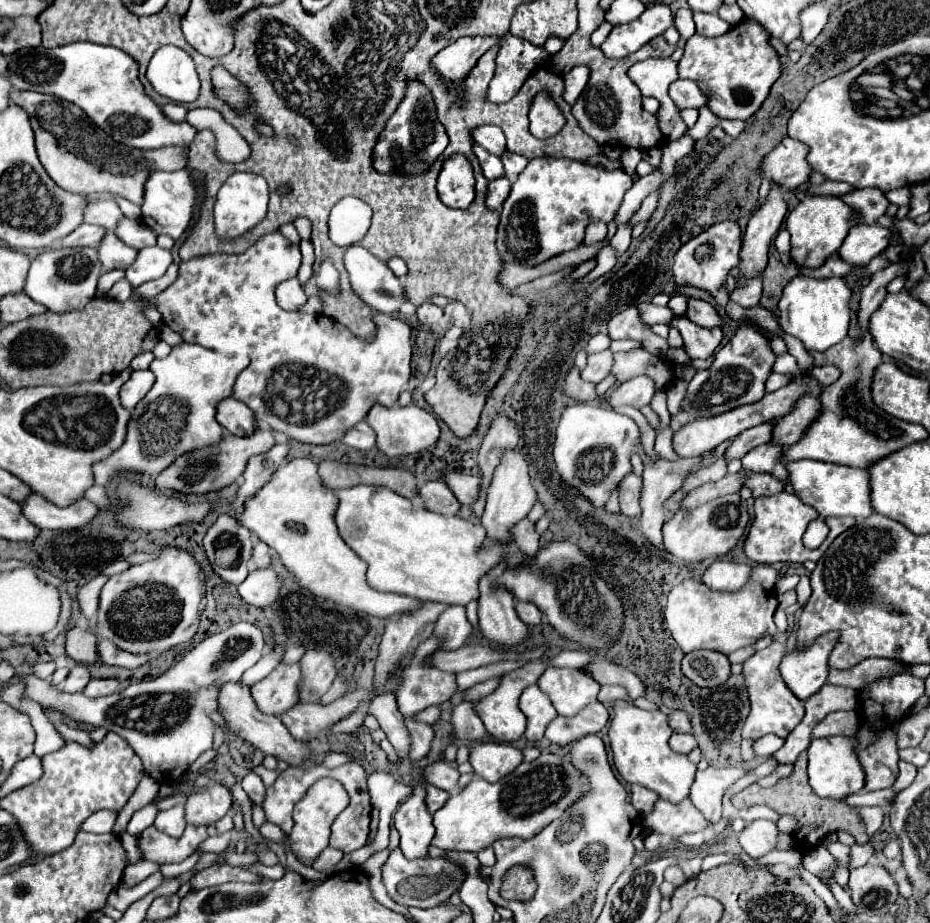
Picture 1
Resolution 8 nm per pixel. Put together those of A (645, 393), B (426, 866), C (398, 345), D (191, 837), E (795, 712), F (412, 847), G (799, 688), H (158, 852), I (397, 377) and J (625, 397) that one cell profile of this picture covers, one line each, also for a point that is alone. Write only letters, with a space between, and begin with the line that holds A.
A J
B
C I
D H
E
F
G

